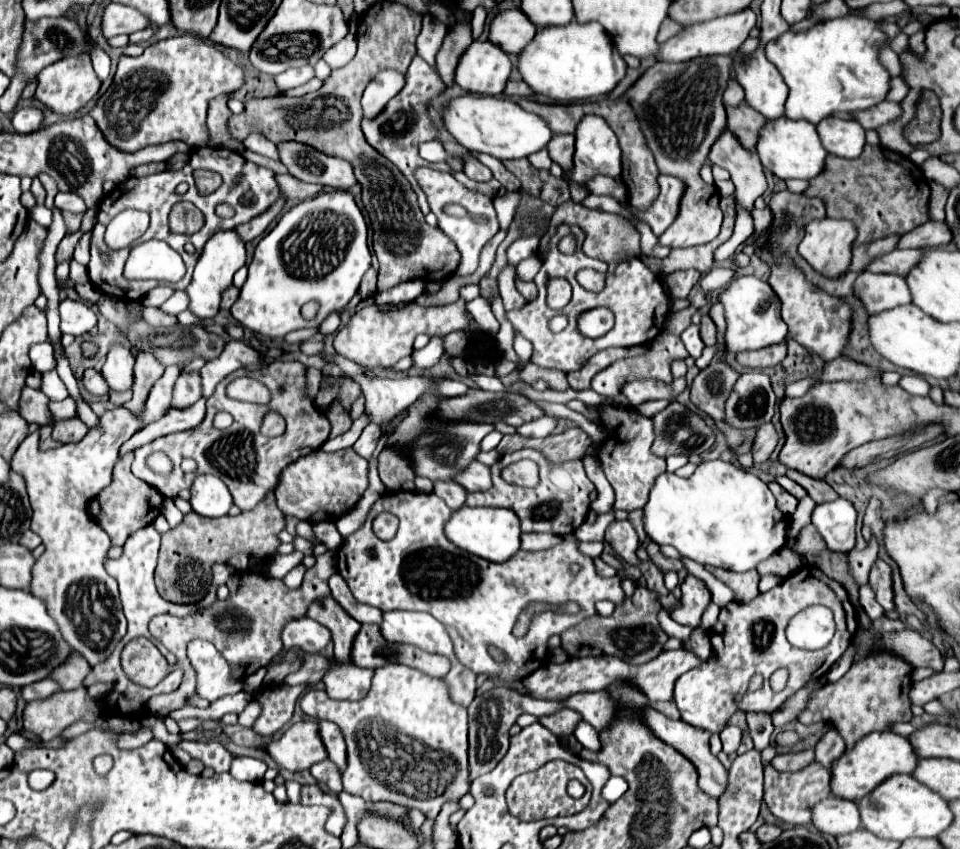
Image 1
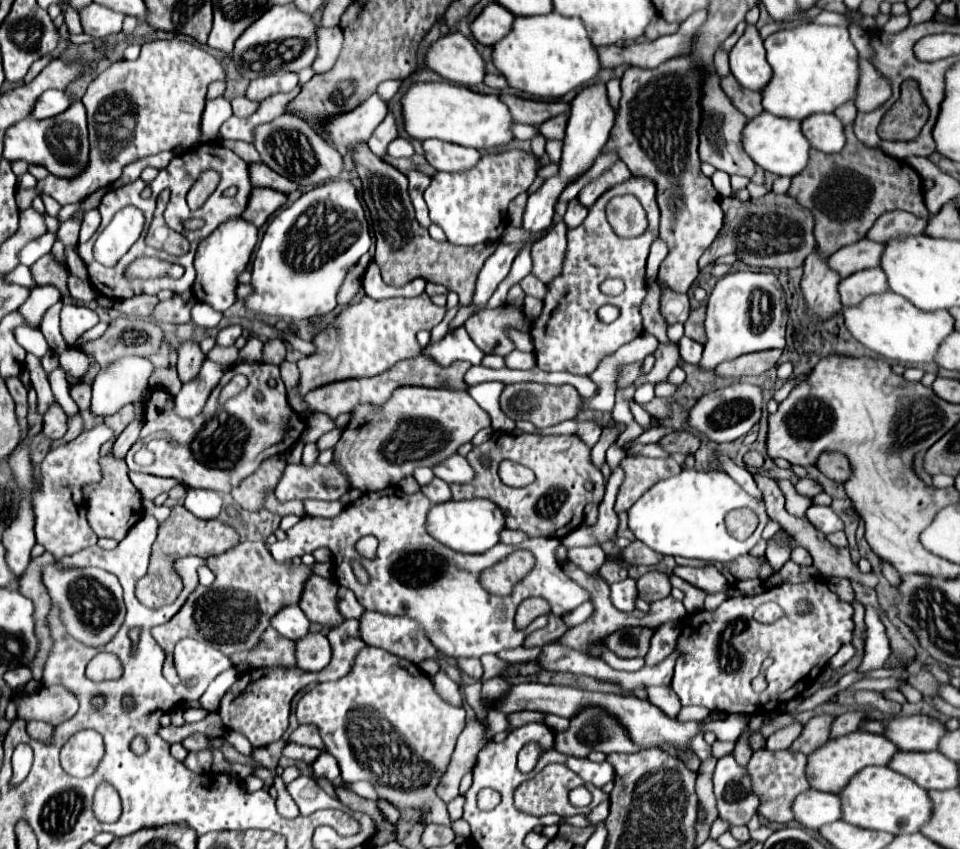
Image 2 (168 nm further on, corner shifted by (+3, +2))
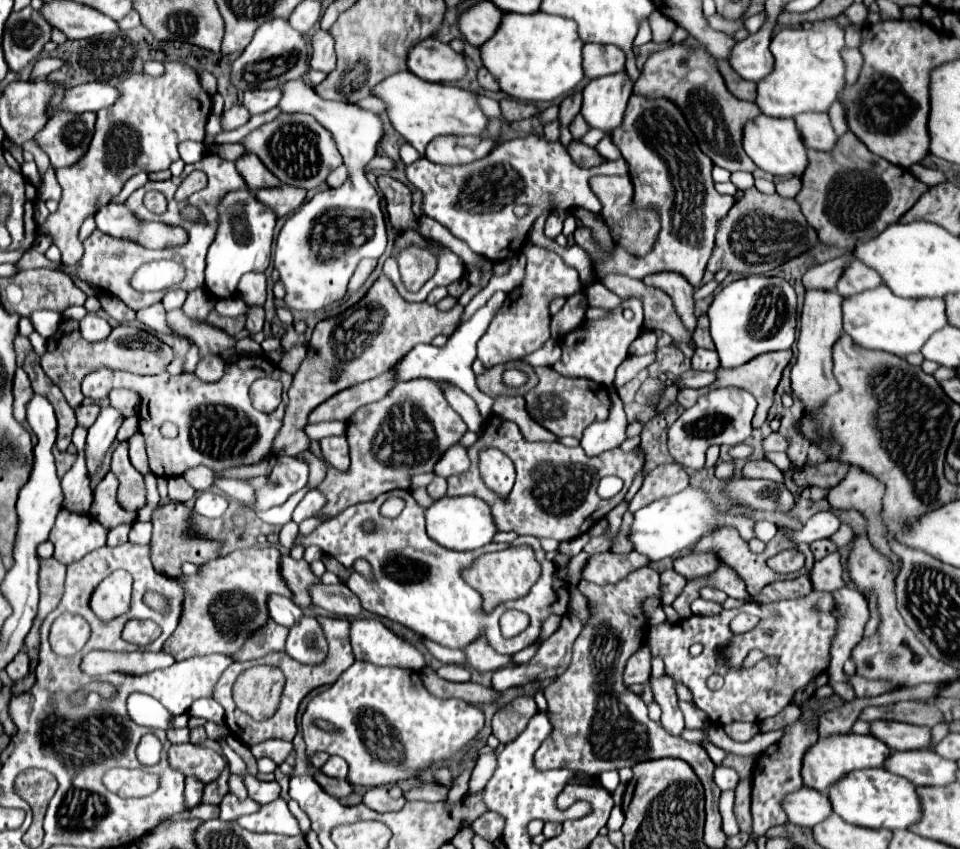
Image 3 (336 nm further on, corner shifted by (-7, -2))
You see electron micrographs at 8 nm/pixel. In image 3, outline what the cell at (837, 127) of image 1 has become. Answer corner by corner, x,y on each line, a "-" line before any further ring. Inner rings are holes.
804,112
804,114
798,114
794,120
804,138
806,148
828,152
836,146
838,136
826,112

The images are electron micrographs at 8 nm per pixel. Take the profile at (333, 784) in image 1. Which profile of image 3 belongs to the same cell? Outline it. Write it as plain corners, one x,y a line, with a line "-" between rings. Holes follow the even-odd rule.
330,756
330,760
320,768
326,776
332,776
332,778
346,778
348,774
348,764
344,762
344,758
340,756

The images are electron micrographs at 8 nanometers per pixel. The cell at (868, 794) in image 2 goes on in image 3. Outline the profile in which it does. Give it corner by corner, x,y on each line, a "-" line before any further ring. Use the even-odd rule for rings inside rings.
884,768
872,770
854,770
846,774
840,782
828,792
832,808
846,822
866,828
886,828
886,830
908,830
912,824
920,822
922,810
916,794
916,786
902,776
896,776

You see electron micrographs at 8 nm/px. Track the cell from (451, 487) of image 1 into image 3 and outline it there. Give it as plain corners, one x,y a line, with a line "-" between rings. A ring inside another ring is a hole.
436,476
434,482
432,482
426,490
428,490
428,494
432,496
432,500
440,500
440,498
446,496
446,480
440,478
440,476

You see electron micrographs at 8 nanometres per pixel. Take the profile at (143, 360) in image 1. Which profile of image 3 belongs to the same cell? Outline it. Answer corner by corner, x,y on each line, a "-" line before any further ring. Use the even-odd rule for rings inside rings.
136,432
128,442
130,442
130,462
132,462
132,466
140,474
146,474
146,446
144,446
144,436
140,432

